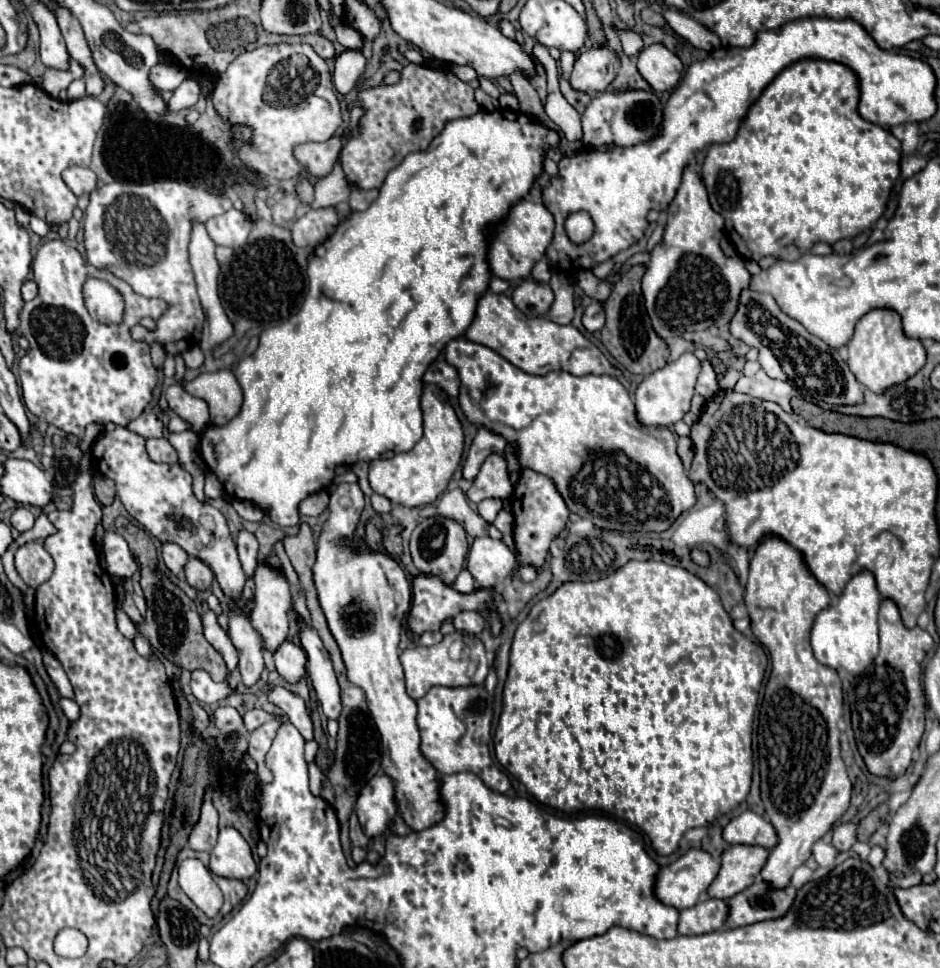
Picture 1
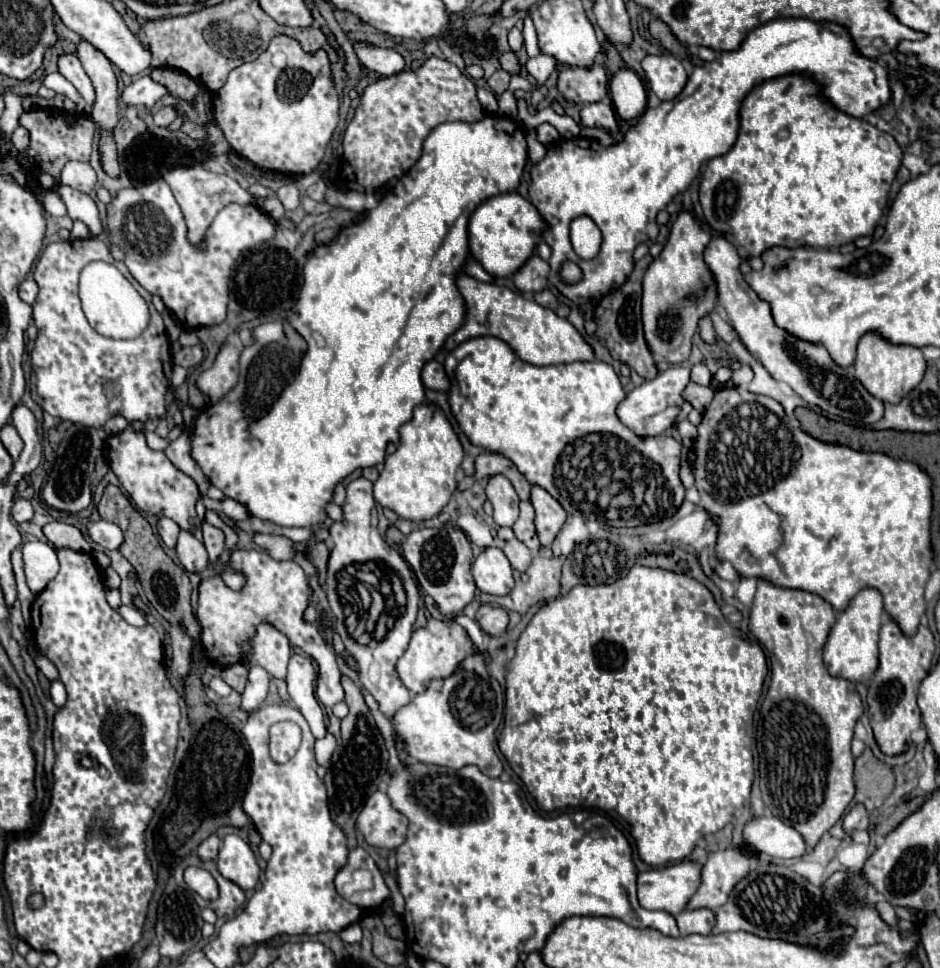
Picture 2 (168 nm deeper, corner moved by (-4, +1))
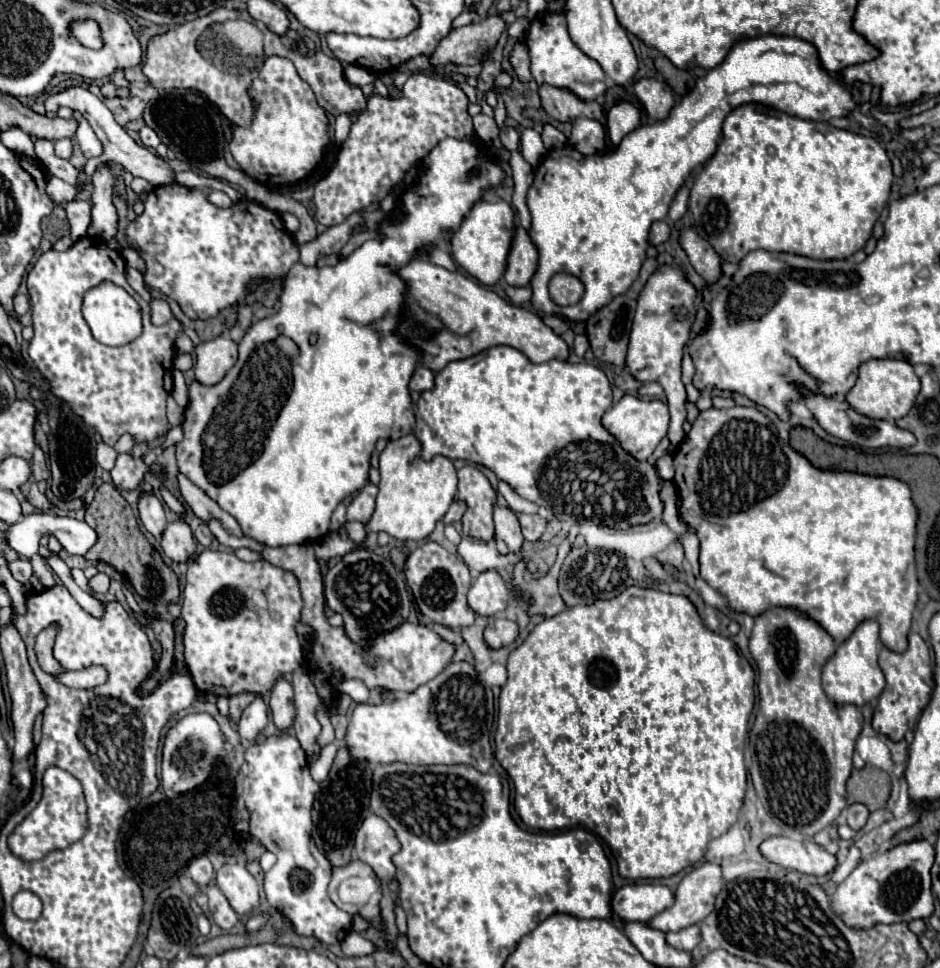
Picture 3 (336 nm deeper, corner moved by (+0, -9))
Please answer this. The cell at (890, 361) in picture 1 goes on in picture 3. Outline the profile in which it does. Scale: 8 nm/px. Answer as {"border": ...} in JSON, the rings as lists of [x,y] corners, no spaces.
{"border":[[[868,360],[858,368],[858,380],[854,388],[846,394],[846,400],[860,410],[860,414],[878,420],[898,420],[908,414],[912,402],[920,392],[920,380],[914,372],[914,366],[908,360]]]}

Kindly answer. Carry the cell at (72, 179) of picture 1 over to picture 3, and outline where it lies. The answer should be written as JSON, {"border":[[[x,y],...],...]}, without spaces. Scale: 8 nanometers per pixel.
{"border":[[[50,178],[48,184],[46,184],[46,192],[48,192],[48,196],[52,198],[52,202],[56,202],[56,204],[70,202],[70,200],[74,200],[76,194],[78,194],[76,186],[72,186],[72,184],[68,184],[68,182],[60,180],[60,178]]]}

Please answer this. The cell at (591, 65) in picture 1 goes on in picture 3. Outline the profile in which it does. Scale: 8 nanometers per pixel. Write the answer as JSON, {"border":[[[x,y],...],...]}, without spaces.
{"border":[[[544,84],[540,86],[540,98],[544,110],[558,122],[574,122],[578,116],[596,118],[604,122],[604,110],[596,100],[584,102],[570,90]]]}

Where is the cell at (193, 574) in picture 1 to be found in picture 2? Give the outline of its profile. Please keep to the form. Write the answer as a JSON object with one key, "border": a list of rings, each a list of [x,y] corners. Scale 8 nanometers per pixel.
{"border":[[[180,530],[178,542],[176,542],[176,554],[178,554],[180,564],[188,572],[194,572],[194,574],[200,574],[208,564],[208,554],[202,540],[198,540],[188,530]]]}

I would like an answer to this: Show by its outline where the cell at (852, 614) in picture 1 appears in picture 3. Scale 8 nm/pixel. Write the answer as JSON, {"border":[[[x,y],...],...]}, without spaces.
{"border":[[[864,620],[856,626],[856,630],[836,646],[836,652],[822,668],[822,688],[828,694],[830,700],[836,704],[866,704],[870,700],[876,700],[880,692],[884,690],[884,674],[878,666],[878,622],[876,620]]]}

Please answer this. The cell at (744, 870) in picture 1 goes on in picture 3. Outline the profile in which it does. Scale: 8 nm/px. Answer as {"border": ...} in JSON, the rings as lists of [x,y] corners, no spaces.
{"border":[[[704,862],[702,866],[694,868],[692,872],[688,872],[682,878],[682,882],[678,884],[678,888],[674,892],[676,894],[674,906],[660,912],[658,916],[654,916],[648,924],[652,928],[656,928],[656,930],[662,930],[662,932],[676,932],[676,930],[682,930],[686,926],[702,922],[714,910],[714,900],[720,894],[722,886],[724,886],[724,882],[722,882],[722,866],[714,864],[714,862]]]}

